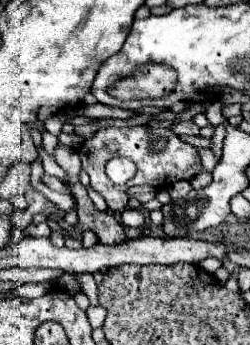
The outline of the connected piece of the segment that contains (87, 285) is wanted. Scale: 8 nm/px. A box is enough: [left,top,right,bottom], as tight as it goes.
[74,274,98,306]

